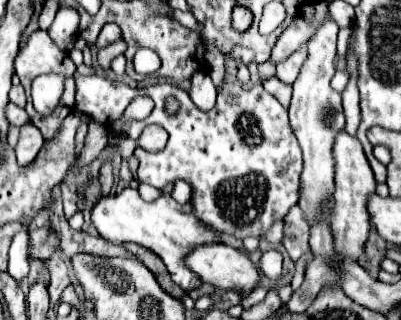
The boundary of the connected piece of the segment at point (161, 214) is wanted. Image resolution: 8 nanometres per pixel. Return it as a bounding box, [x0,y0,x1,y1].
[92,188,222,292]

